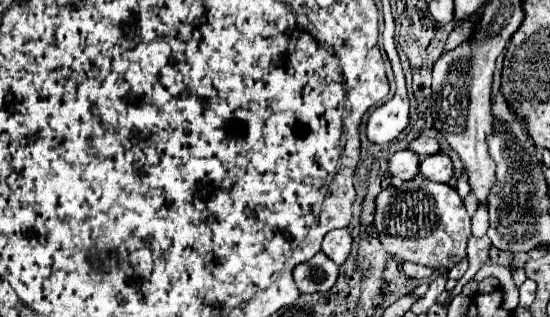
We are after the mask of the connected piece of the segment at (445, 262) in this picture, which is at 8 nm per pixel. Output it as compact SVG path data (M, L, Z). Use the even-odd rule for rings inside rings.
M418 175L398 187L388 187L376 195L374 227L386 253L412 261L418 265L434 267L440 273L450 271L456 263L466 259L470 233L470 217L452 185L428 181Z

